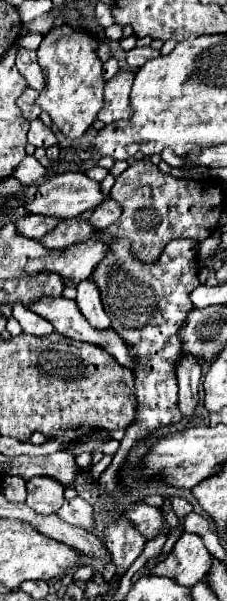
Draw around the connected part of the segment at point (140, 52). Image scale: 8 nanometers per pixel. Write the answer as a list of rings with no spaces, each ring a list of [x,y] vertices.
[[[133,47],[131,51],[127,51],[127,63],[129,63],[129,67],[139,69],[139,67],[143,67],[149,59],[155,59],[155,57],[159,57],[159,55],[161,55],[161,53],[155,51],[155,49],[151,49],[151,47]]]

